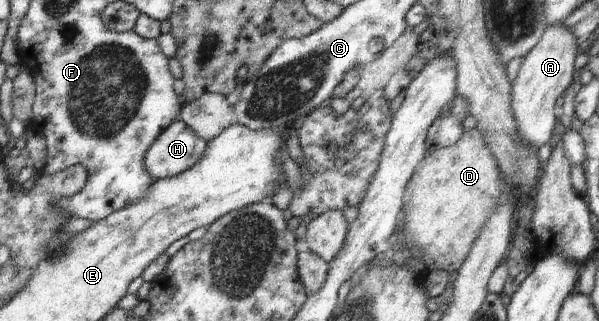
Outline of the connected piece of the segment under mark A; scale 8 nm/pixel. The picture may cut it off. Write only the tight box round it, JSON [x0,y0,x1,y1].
[511,21,578,149]

